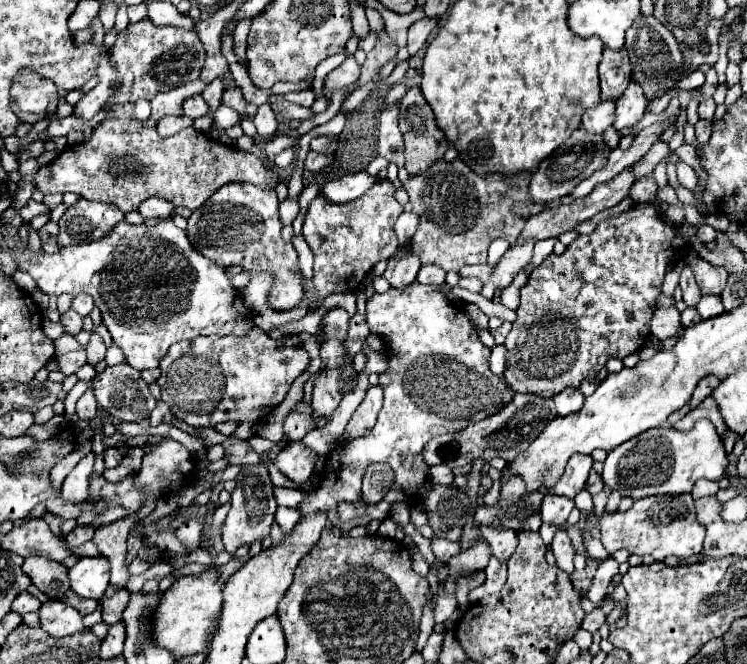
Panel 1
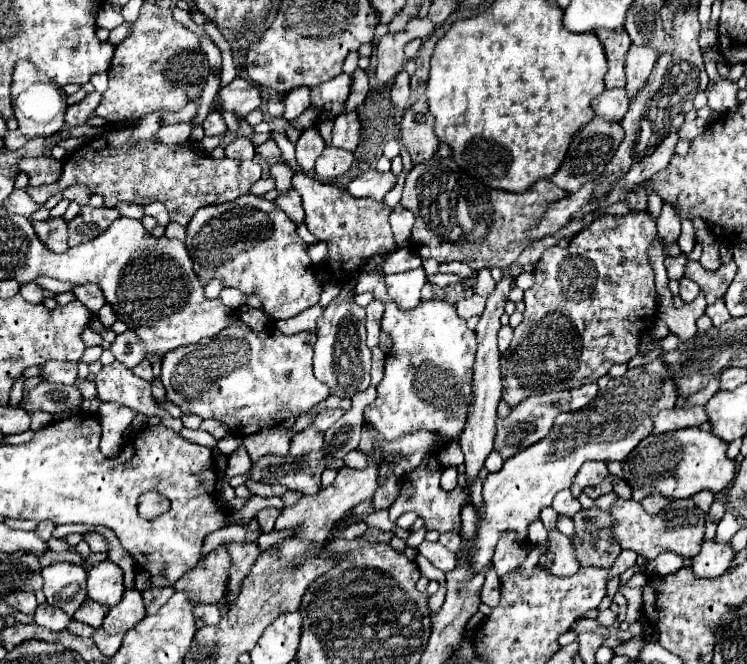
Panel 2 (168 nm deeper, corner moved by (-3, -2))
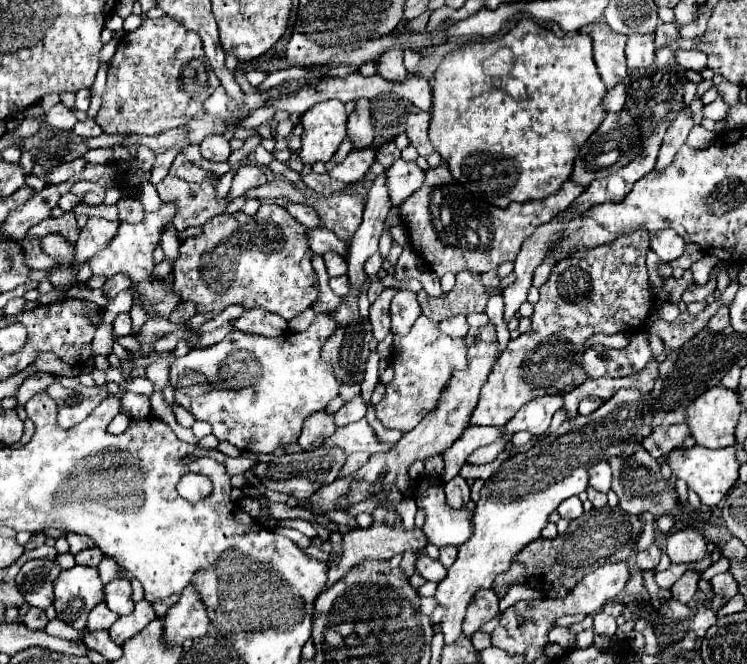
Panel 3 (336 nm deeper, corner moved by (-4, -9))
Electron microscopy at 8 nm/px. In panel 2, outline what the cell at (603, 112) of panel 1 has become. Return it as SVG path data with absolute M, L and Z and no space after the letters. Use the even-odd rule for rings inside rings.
M606 90L596 100L596 114L608 120L622 120L628 112L628 96L624 90Z

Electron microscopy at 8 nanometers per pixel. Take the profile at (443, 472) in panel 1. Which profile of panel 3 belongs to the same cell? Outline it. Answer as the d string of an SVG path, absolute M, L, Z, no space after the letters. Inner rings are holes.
M455 475L451 481L445 483L445 495L451 507L463 507L465 503L469 503L469 493L471 489L461 475Z

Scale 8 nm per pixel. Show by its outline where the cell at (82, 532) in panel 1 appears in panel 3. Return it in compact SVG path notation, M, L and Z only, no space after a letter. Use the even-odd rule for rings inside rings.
M97 547L95 549L85 549L85 551L81 551L81 553L75 555L75 561L79 565L89 565L89 567L97 567L101 559L103 559L103 553Z

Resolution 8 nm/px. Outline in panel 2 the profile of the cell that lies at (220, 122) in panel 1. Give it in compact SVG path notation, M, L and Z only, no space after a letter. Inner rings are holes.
M210 112L208 118L202 122L206 136L224 136L226 134L226 122L220 112Z

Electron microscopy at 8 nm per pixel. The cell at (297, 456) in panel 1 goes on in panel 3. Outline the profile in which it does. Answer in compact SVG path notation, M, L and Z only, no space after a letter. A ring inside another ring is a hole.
M319 411L317 415L309 417L305 421L305 427L299 437L299 445L303 451L313 451L319 447L319 443L335 433L333 415L327 415L325 411Z

